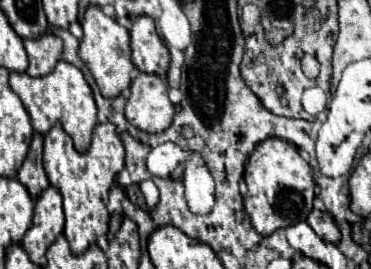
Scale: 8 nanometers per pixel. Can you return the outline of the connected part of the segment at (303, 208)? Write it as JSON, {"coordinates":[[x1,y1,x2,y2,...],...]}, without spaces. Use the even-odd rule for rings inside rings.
{"coordinates":[[268,138,256,146,246,164,246,186,244,208,258,234,270,236,280,228,288,228,296,222,304,222,312,210,316,196,316,184,312,178,310,164,298,154,296,146,278,138]]}

